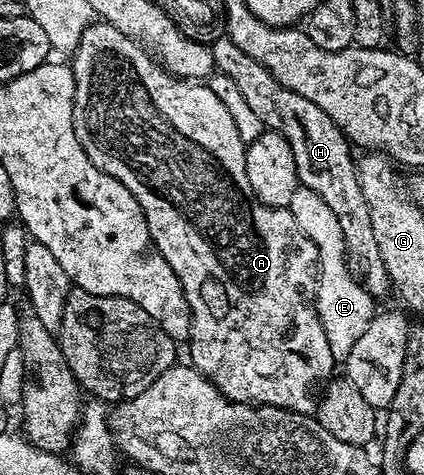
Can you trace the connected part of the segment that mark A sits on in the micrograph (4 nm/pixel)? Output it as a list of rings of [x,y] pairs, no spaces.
[[[98,20],[88,27],[84,36],[80,36],[80,44],[72,51],[72,58],[74,58],[74,62],[72,61],[74,72],[72,124],[76,132],[76,140],[80,140],[88,160],[92,160],[92,164],[96,164],[100,172],[120,180],[120,184],[124,184],[124,188],[128,188],[128,192],[136,196],[136,204],[144,212],[144,220],[148,224],[152,245],[158,249],[160,256],[164,256],[164,260],[168,260],[172,272],[176,272],[190,309],[189,365],[199,370],[224,397],[234,402],[275,406],[292,412],[313,415],[316,410],[316,391],[320,384],[325,383],[335,373],[333,370],[336,366],[332,348],[328,348],[328,336],[324,336],[324,328],[320,324],[320,316],[314,303],[314,297],[318,291],[318,249],[316,244],[312,244],[312,240],[308,240],[300,224],[296,224],[288,208],[266,206],[252,192],[252,184],[248,184],[246,171],[247,143],[244,138],[242,142],[242,134],[238,131],[238,122],[234,119],[233,112],[222,103],[222,98],[216,91],[209,90],[206,84],[195,84],[190,80],[175,78],[135,39],[120,32],[108,22]]]

